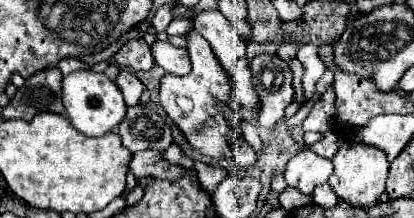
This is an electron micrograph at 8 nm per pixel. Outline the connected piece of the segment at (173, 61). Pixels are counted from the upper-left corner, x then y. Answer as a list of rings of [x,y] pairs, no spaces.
[[[157,40],[151,46],[151,56],[153,56],[153,62],[169,74],[183,76],[183,74],[191,72],[191,64],[189,64],[189,56],[187,56],[185,48],[175,48],[169,42],[159,42]]]

